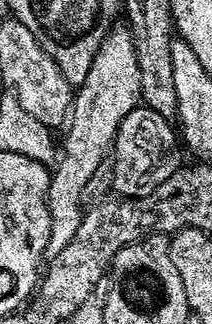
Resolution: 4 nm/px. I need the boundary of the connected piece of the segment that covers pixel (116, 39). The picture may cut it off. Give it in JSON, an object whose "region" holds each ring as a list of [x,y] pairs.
{"region":[[[114,26],[113,30],[106,35],[101,43],[101,48],[97,50],[97,55],[91,61],[91,69],[87,69],[87,77],[76,88],[73,97],[71,114],[67,120],[65,131],[65,143],[63,139],[63,150],[52,168],[49,177],[49,220],[51,221],[51,233],[47,241],[47,252],[50,256],[55,256],[75,237],[75,229],[79,229],[81,216],[83,214],[83,185],[91,178],[91,173],[99,169],[101,163],[106,162],[107,152],[112,148],[113,138],[117,136],[119,125],[131,109],[135,109],[142,102],[141,81],[139,79],[139,61],[135,53],[133,44],[133,32],[124,26]]]}

